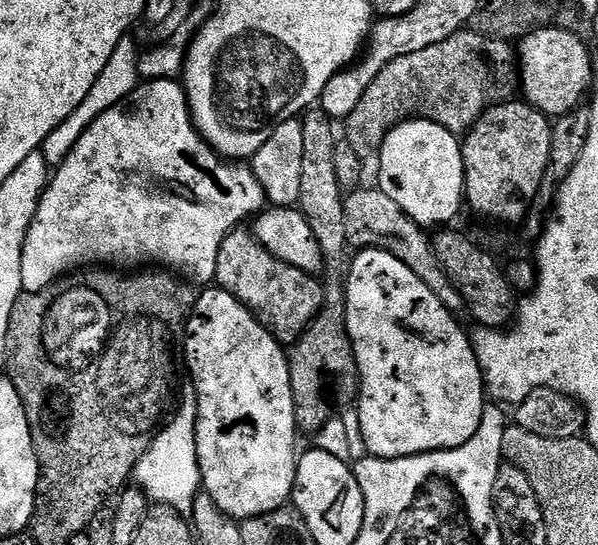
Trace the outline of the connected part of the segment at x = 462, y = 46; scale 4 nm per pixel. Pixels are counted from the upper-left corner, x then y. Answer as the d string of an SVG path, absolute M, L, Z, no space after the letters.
M472 28L458 30L447 36L439 44L431 44L431 48L419 48L419 52L411 52L407 56L399 56L379 72L371 80L367 92L363 92L363 100L355 104L355 112L344 119L343 126L347 140L363 156L376 155L380 151L383 140L401 122L414 118L422 118L428 122L439 124L458 136L464 135L486 114L492 106L500 106L510 101L519 90L519 54L512 41L489 38L477 34Z

